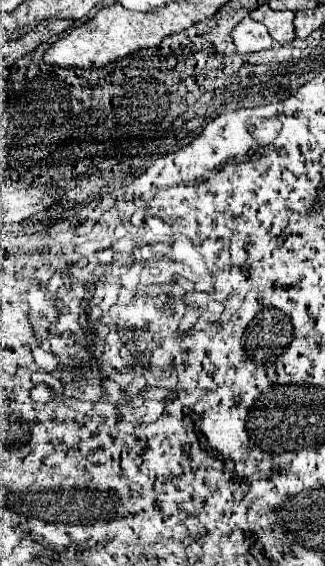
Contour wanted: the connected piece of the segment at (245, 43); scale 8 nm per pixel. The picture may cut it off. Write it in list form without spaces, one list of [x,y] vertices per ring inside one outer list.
[[[246,17],[236,25],[232,37],[234,37],[236,51],[240,55],[248,55],[272,47],[272,37],[266,31],[266,27],[262,23],[254,23],[250,17]]]

